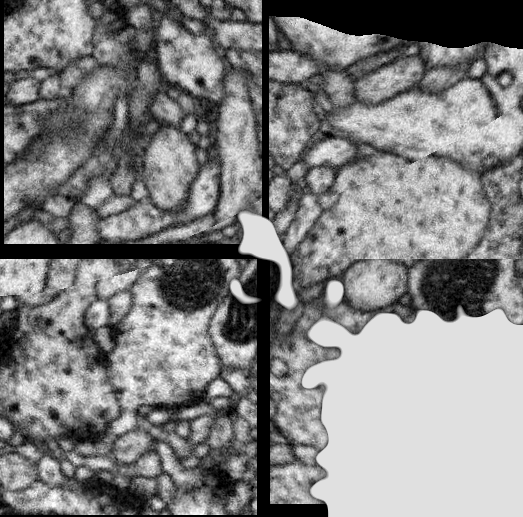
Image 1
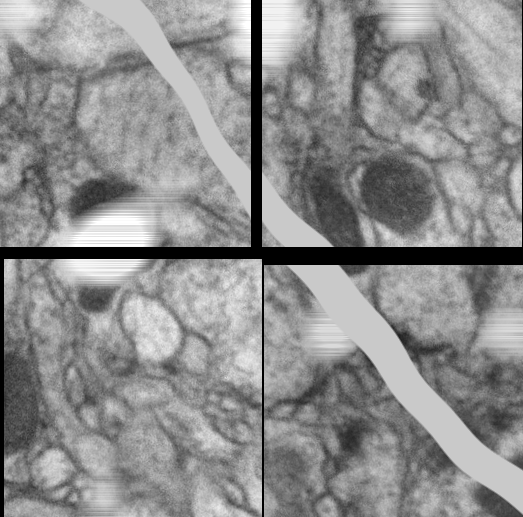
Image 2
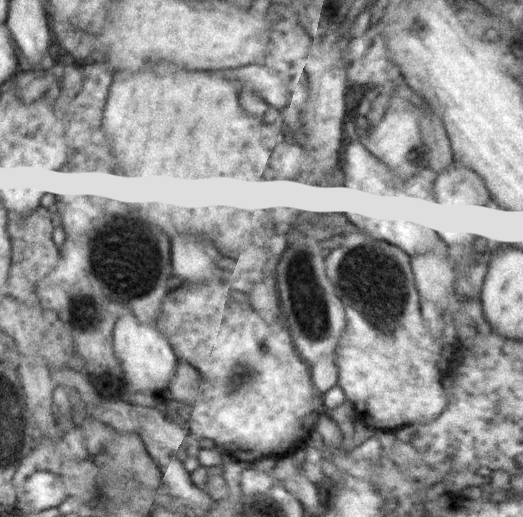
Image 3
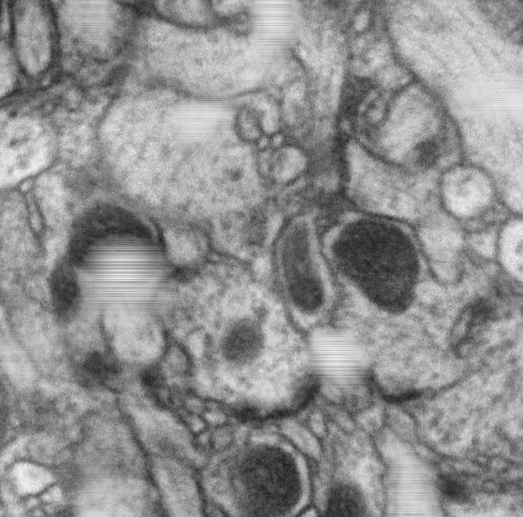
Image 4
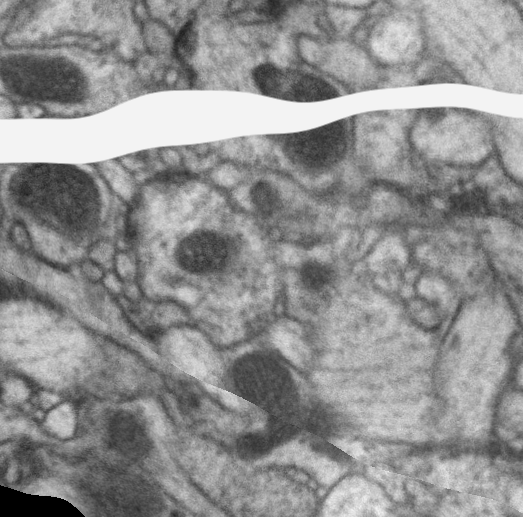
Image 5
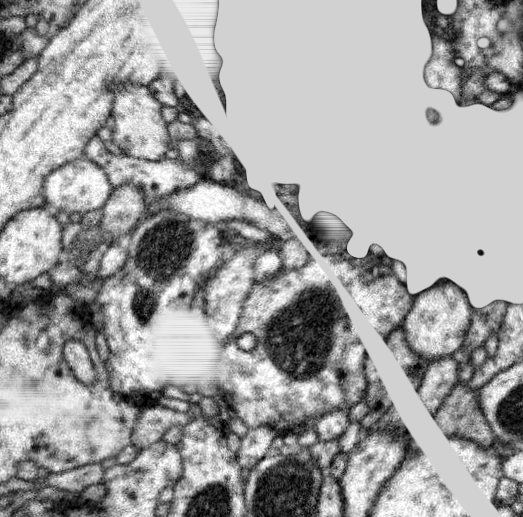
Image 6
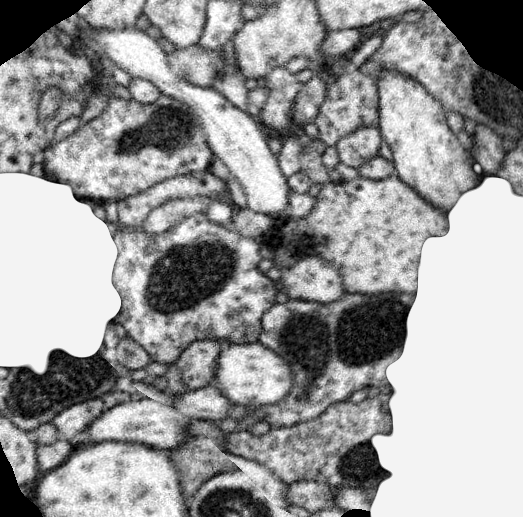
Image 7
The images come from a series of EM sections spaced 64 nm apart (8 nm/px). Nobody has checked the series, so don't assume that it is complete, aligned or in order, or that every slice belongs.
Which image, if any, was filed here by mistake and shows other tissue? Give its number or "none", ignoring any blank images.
none

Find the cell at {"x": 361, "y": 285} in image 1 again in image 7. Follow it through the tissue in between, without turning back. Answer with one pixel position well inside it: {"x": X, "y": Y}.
{"x": 309, "y": 279}

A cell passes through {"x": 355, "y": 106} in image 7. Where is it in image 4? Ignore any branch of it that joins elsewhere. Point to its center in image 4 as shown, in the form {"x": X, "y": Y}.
{"x": 284, "y": 80}

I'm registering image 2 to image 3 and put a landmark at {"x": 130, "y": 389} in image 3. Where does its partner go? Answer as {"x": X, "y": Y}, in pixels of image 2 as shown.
{"x": 139, "y": 361}

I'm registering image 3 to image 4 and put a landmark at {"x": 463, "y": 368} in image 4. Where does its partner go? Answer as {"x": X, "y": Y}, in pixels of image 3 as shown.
{"x": 449, "y": 397}

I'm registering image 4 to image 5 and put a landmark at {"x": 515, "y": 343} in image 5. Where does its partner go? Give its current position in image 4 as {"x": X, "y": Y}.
{"x": 245, "y": 26}

